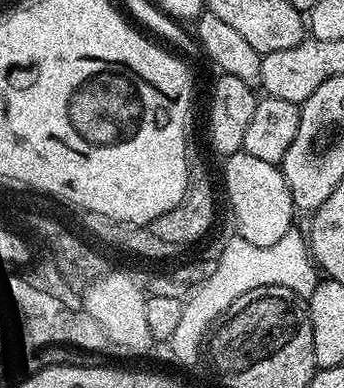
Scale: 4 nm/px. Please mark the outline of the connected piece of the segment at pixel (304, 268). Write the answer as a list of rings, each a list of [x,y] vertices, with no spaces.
[[[293,227],[270,247],[256,247],[249,240],[234,234],[218,254],[217,270],[209,279],[198,284],[198,291],[186,298],[183,304],[181,322],[174,329],[169,345],[178,361],[183,365],[193,365],[199,359],[199,347],[206,340],[210,329],[231,305],[241,297],[250,296],[257,287],[289,287],[297,296],[309,299],[320,282],[318,268],[310,253],[306,236]]]

